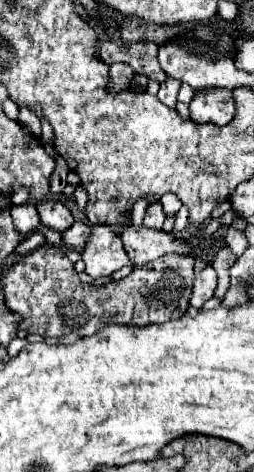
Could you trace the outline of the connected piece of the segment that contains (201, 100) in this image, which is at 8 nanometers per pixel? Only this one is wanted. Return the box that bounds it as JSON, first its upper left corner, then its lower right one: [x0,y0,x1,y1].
[190,88,234,126]

